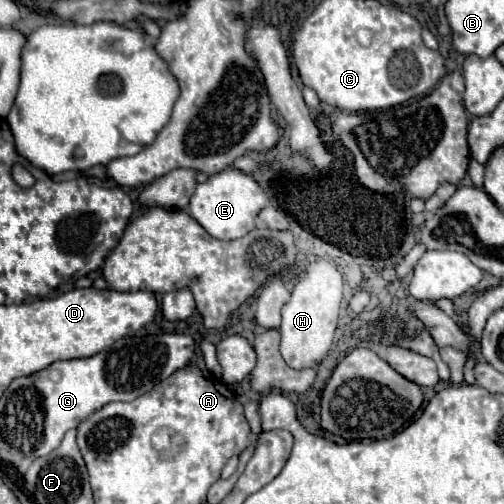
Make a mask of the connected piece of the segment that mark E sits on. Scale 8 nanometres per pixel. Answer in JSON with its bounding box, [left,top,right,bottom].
[188,169,270,239]

